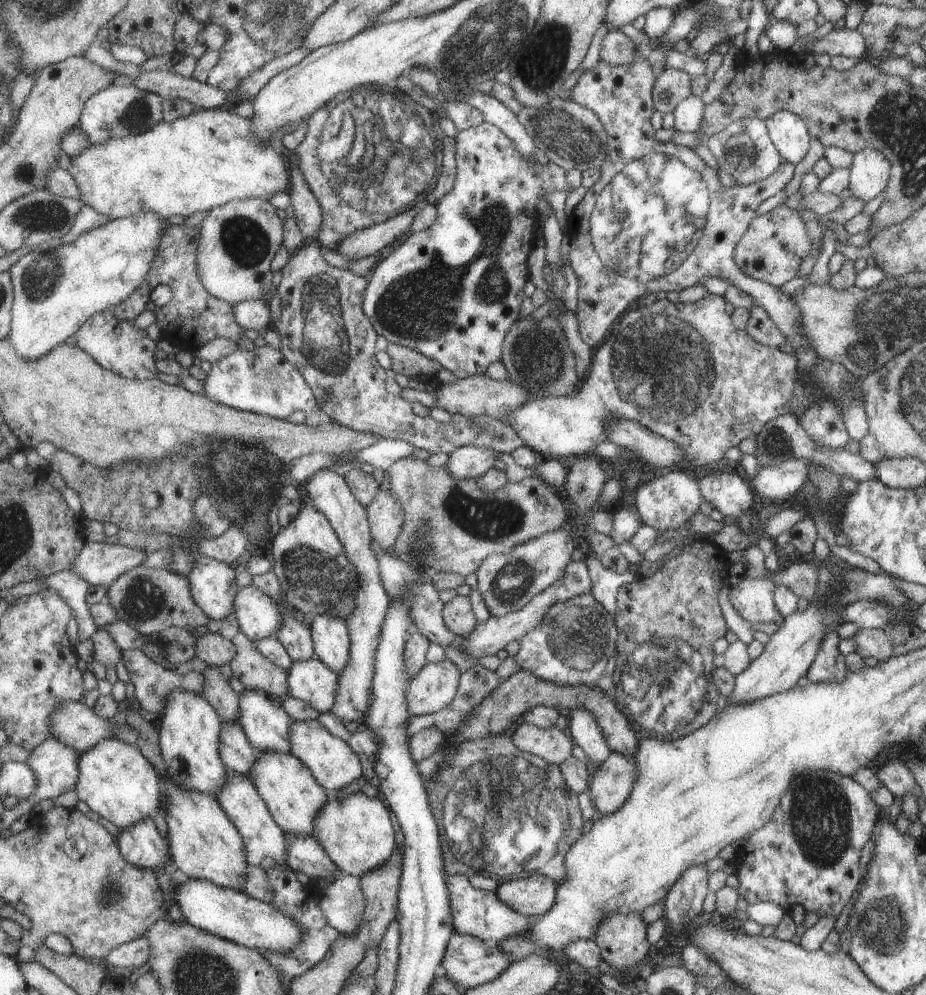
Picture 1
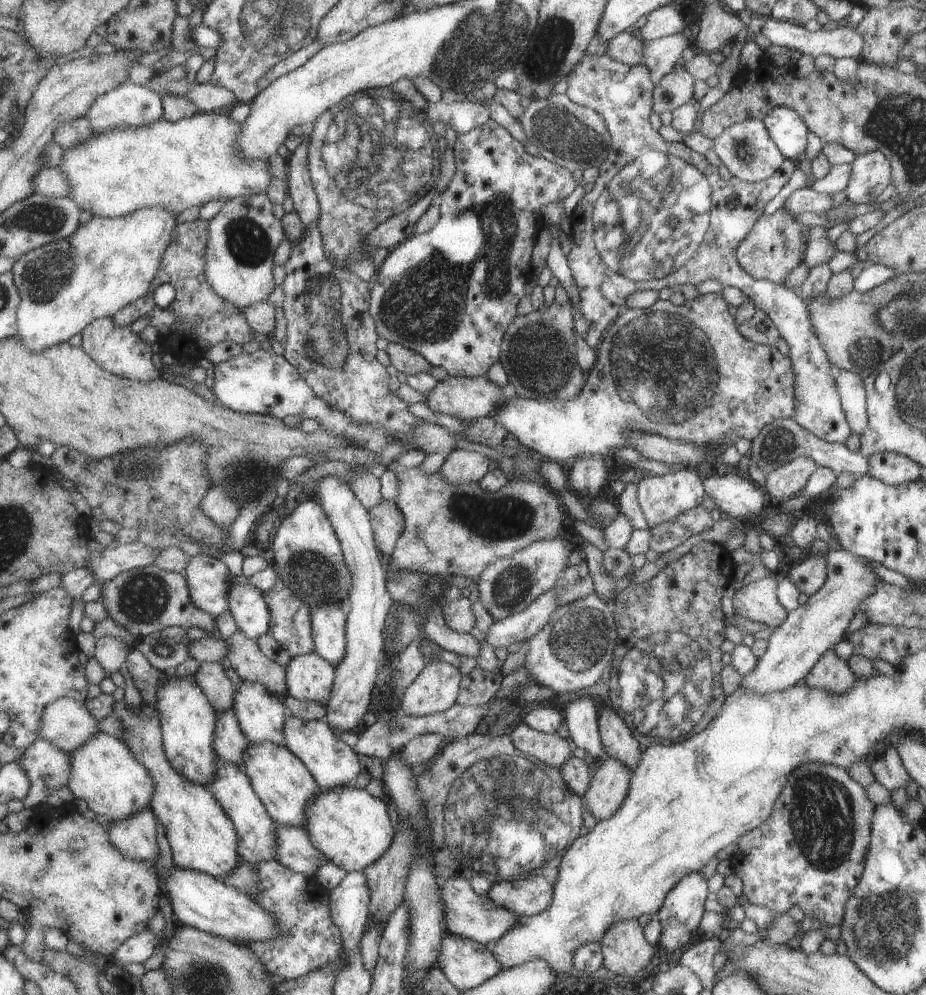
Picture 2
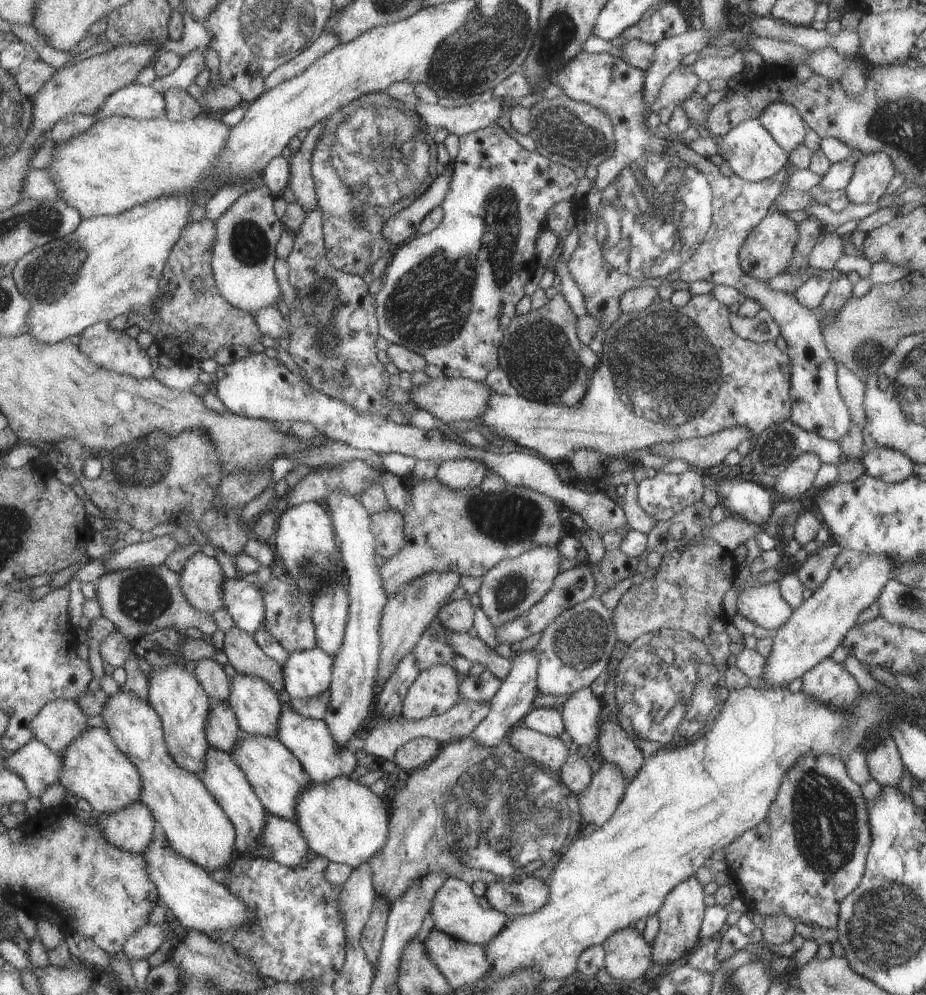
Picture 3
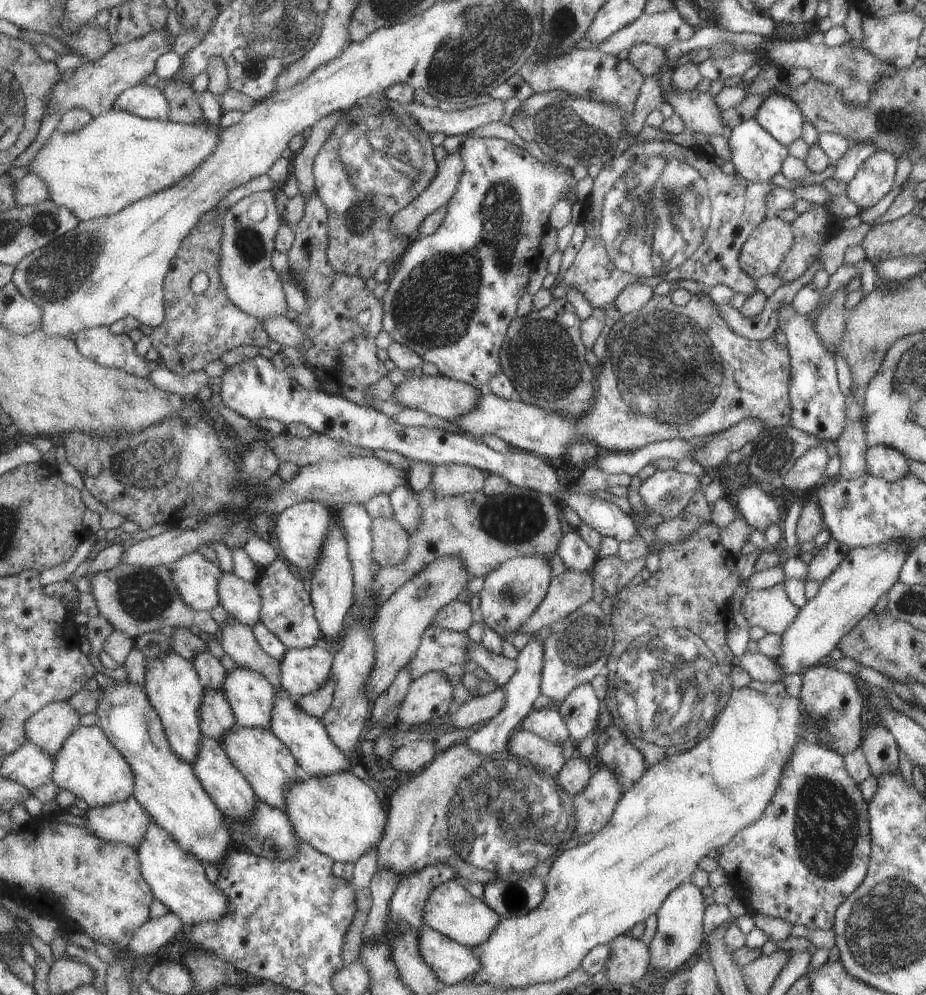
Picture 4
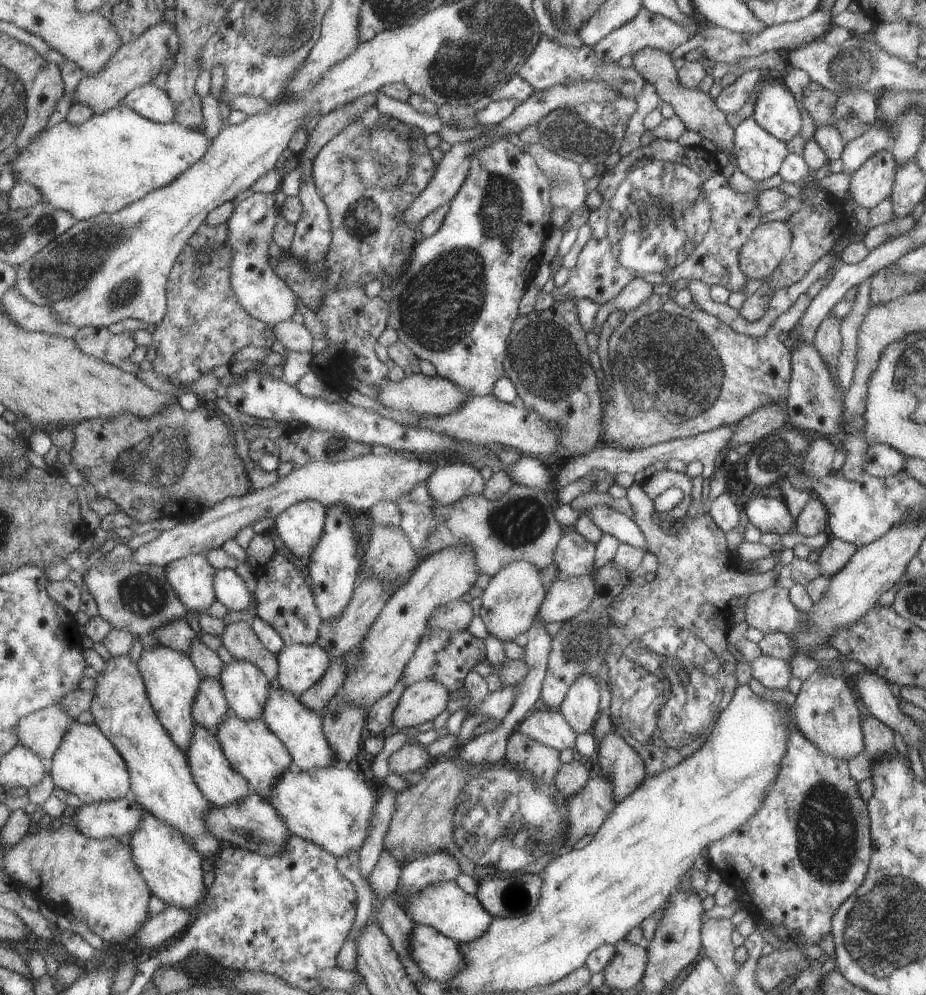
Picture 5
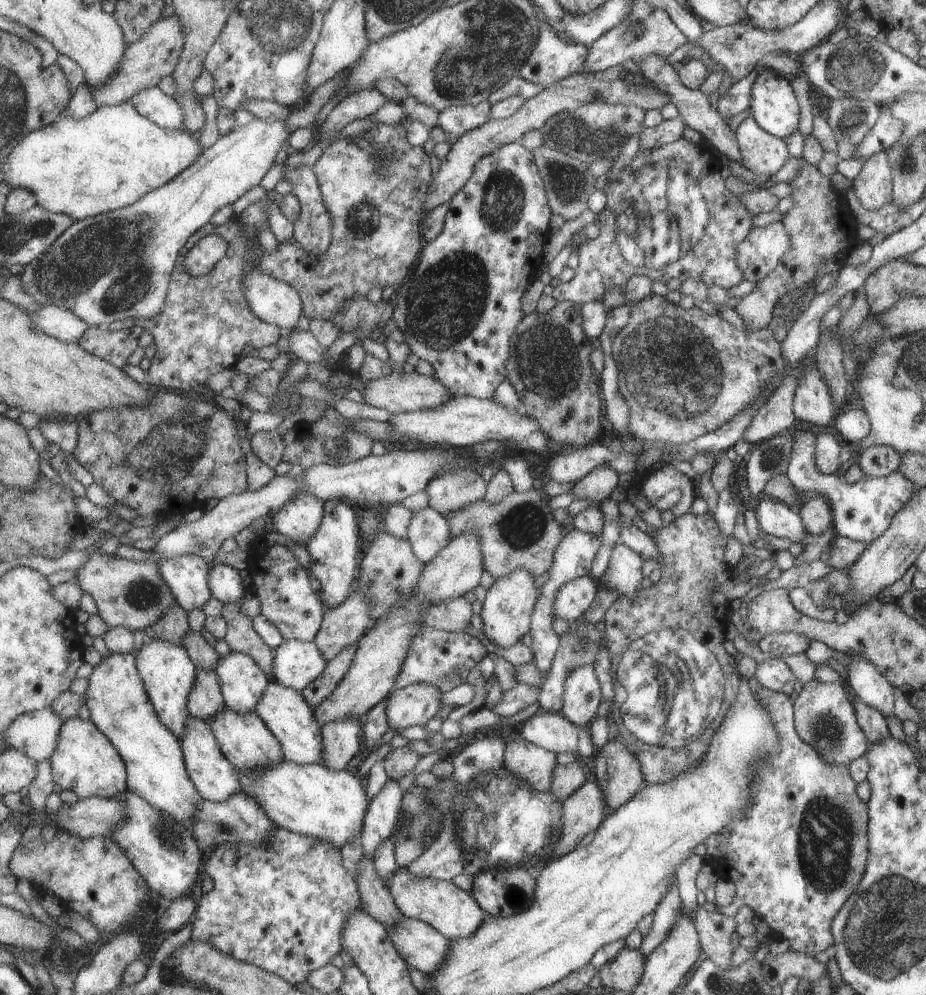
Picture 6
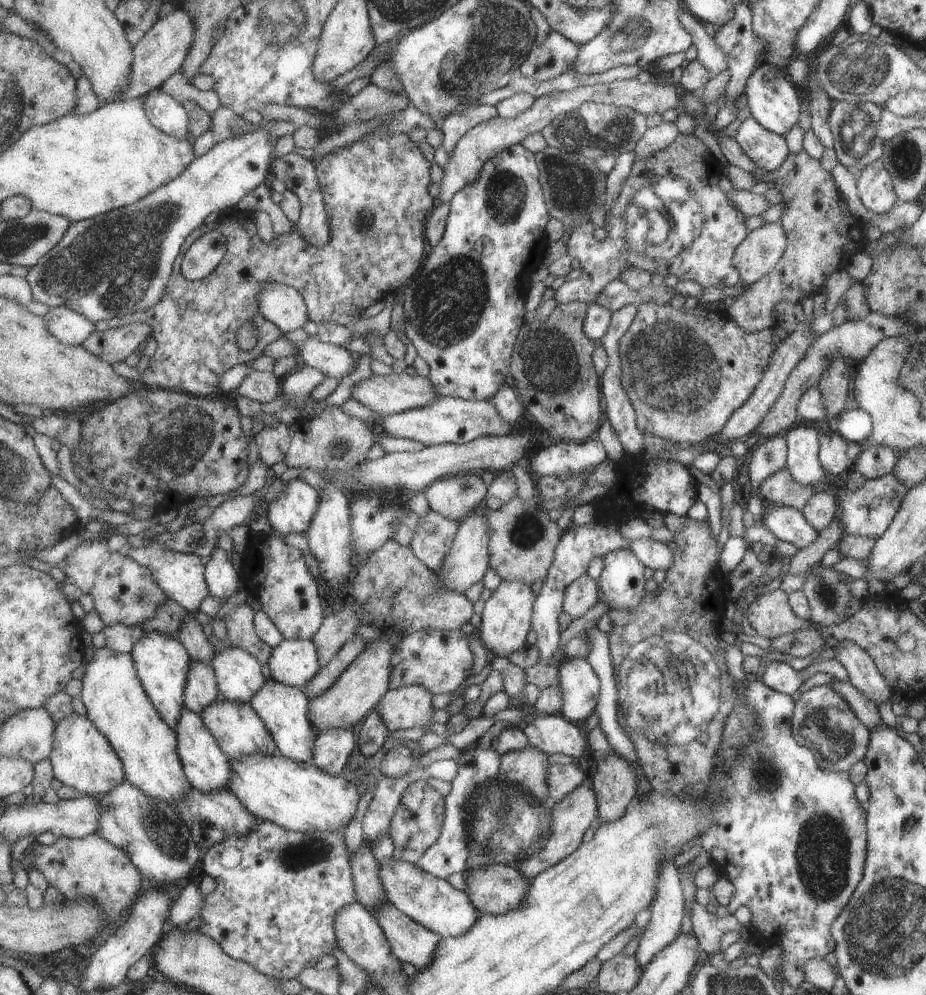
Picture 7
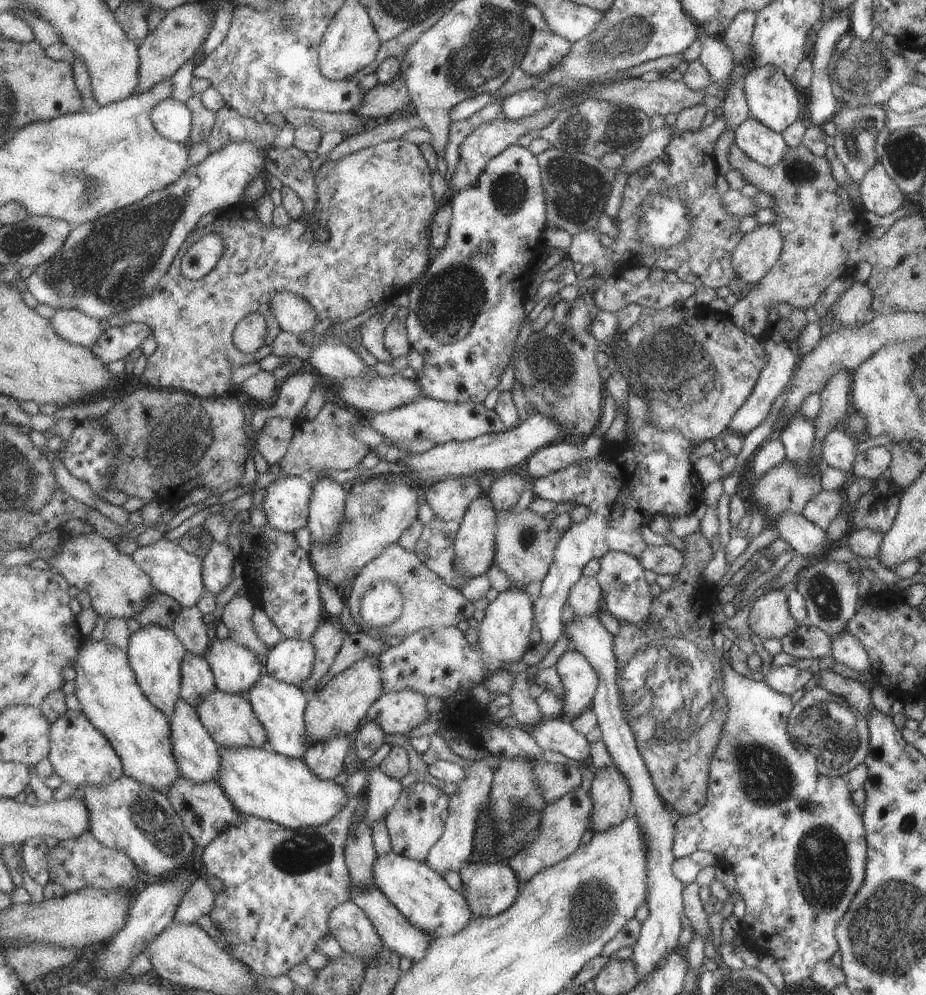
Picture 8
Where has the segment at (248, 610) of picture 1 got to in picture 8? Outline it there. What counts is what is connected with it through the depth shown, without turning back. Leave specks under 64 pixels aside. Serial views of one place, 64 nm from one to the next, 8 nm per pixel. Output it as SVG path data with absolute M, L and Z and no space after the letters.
M214 541L202 557L202 576L205 588L216 596L226 588L233 575L233 564L237 556L226 543Z

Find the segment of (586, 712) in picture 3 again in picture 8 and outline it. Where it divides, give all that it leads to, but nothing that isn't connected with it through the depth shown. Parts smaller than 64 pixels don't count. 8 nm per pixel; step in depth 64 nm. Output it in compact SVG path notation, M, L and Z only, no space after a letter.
M576 649L565 650L555 667L565 692L563 712L576 718L592 706L599 675L584 653Z

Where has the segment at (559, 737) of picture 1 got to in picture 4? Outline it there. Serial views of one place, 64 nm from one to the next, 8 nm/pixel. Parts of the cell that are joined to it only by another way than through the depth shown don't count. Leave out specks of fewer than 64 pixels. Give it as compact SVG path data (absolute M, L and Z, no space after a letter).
M516 728L509 736L507 751L519 759L535 764L552 780L557 778L566 762L562 744L548 742L522 728Z

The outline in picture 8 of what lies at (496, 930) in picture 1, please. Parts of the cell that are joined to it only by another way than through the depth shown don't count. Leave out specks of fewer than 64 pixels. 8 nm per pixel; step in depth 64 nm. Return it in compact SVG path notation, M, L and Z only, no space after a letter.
M390 850L377 855L373 864L373 884L407 918L411 925L433 938L445 937L463 930L474 915L463 893L454 891L444 876L424 861L417 861Z

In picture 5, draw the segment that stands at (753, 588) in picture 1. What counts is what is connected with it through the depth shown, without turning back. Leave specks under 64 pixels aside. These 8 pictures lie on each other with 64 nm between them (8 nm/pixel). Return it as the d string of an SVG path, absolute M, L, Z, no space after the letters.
M776 586L752 593L748 598L744 612L748 626L758 628L764 635L771 632L786 634L796 632L803 622L806 623L809 620L806 614L794 606L789 597L789 590Z

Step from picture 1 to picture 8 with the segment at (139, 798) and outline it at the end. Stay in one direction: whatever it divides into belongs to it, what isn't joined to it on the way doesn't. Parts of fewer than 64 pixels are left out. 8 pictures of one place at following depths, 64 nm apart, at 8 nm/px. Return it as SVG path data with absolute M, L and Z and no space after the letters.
M70 710L52 725L51 759L57 774L72 785L109 785L125 775L123 757L112 741L90 720L84 710Z

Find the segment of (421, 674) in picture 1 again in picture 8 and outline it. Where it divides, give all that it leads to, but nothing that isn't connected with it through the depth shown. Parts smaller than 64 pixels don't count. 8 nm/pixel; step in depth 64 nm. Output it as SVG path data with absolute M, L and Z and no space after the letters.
M390 691L367 710L367 720L374 721L384 734L404 734L430 718L427 696L416 691Z

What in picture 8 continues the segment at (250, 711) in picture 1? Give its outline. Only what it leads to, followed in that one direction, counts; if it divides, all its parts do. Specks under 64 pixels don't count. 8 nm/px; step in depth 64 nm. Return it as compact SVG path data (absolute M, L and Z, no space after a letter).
M232 637L212 639L203 656L215 676L215 688L227 693L247 694L262 676L258 655Z

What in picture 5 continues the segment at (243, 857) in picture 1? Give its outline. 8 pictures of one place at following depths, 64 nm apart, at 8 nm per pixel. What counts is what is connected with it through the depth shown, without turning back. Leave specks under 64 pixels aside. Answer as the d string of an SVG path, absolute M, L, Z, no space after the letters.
M132 656L114 657L96 679L92 712L95 722L123 753L131 768L132 794L144 809L174 825L205 860L220 852L220 840L207 830L205 816L211 806L196 784L186 752L172 740L147 695L147 687Z

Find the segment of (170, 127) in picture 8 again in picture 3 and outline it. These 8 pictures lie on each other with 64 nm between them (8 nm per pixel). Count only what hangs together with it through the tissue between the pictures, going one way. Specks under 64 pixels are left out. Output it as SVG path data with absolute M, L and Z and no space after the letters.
M131 84L112 95L96 116L101 121L114 115L132 117L139 121L166 117L166 96L152 85Z

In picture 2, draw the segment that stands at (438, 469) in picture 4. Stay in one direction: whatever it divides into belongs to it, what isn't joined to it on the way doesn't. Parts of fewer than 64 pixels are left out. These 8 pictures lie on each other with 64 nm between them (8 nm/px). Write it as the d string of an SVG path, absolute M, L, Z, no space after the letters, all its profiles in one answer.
M455 449L445 459L440 472L452 484L478 483L492 467L490 459L479 452Z

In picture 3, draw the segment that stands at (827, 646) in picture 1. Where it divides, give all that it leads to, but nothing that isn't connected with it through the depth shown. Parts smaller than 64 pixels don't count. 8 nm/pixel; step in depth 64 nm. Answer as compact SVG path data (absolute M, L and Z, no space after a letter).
M827 657L801 676L802 692L836 711L852 712L859 706L860 686L842 664Z

